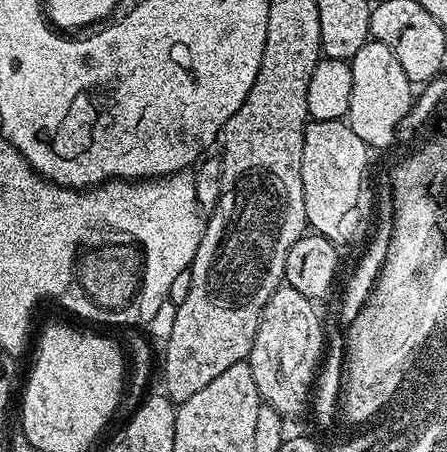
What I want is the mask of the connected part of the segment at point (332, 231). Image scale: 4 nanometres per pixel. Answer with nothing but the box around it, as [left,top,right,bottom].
[303,120,371,247]

